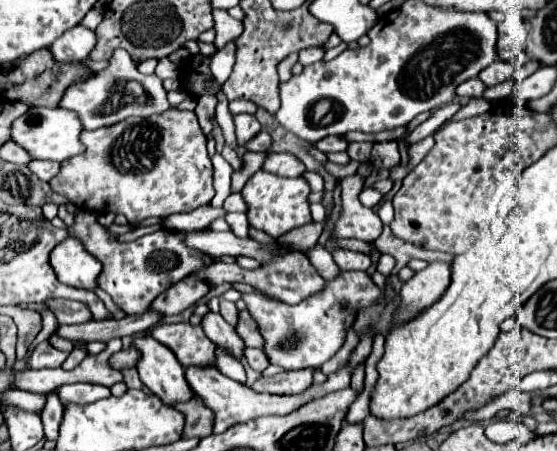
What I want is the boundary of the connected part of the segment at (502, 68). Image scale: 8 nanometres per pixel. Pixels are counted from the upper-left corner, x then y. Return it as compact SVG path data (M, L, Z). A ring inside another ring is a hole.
M516 58L514 62L502 62L502 60L496 60L494 64L490 64L490 68L484 68L478 78L486 84L486 86L494 86L494 84L500 84L508 78L512 78L512 74L524 66L524 60L522 58Z

